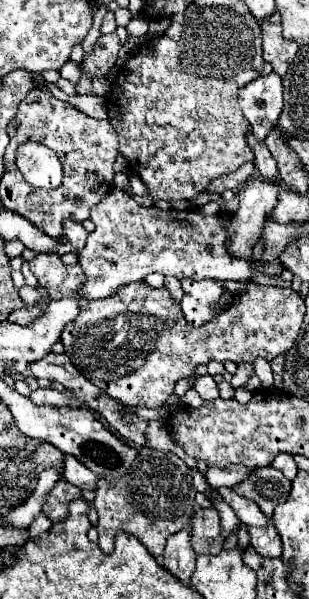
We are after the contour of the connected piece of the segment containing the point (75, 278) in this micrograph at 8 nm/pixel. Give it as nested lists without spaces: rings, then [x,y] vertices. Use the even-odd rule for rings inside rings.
[[[38,254],[30,262],[30,270],[38,278],[40,286],[48,290],[52,300],[72,296],[80,284],[84,284],[84,272],[80,264],[66,266],[56,254]]]

